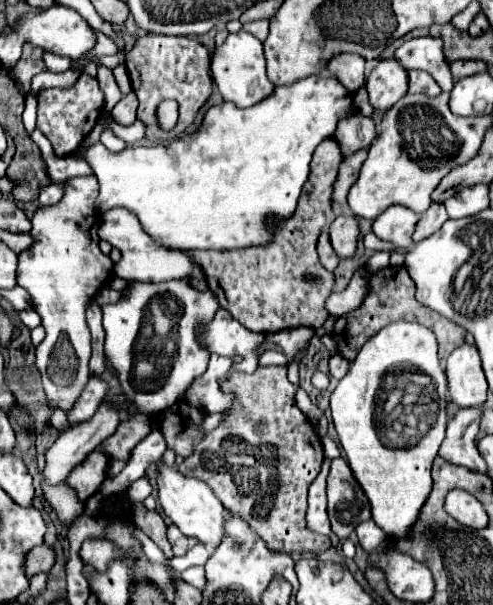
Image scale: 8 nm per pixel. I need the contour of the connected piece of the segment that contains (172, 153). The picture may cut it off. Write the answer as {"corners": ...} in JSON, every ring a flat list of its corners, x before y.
{"corners":[[311,75,311,77,305,77,303,81,297,81,295,85,287,85,287,87,277,87,275,93,271,97,267,97,267,101,261,101,259,105,253,105,253,107,247,107,247,109,239,109,235,107,233,103,221,103,221,105,215,105,211,107,207,113,205,113,205,119,201,123,199,129,195,129,193,133,185,133,177,139,173,139,171,143,167,145,153,145,153,147,125,147,121,153,111,153,101,141,95,143,95,145,89,145,81,151,77,151,77,155,89,163,89,167,93,169,95,177,99,179,99,185,101,185,101,193,95,201,97,209,99,211,107,211,111,207,125,207,129,209,131,213,137,215,137,219,141,221,145,233,149,237,153,237,159,247,163,249,171,249,171,251,191,251,191,249,201,249,201,251,207,251,207,249,215,249,215,251,229,251,229,249,243,249,243,247,261,247,261,245,267,245,271,243,273,239,273,233,275,233,275,227,281,225,283,221,287,221,293,213,295,213,295,207,297,207,297,199,301,195,301,189,309,177,309,163,311,163,311,155,315,151,315,147,331,137,337,129,337,123,345,117,349,117,353,113,353,95,343,89,343,85,339,81,335,81,333,77,321,77,321,75]]}

